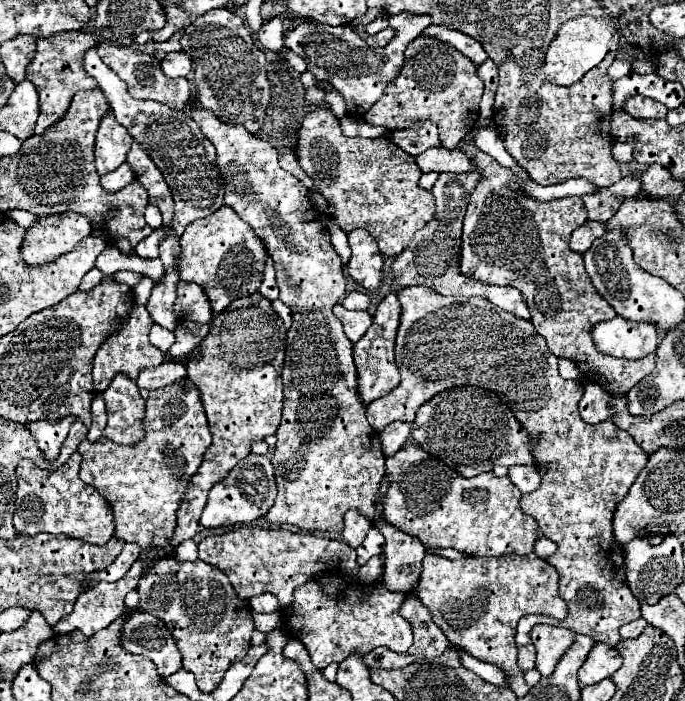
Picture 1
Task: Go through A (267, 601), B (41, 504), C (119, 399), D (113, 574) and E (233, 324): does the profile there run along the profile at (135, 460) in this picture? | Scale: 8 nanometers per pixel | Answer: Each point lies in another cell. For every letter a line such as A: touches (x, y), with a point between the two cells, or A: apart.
A: apart
B: touches (97, 491)
C: touches (137, 442)
D: touches (136, 544)
E: touches (202, 455)

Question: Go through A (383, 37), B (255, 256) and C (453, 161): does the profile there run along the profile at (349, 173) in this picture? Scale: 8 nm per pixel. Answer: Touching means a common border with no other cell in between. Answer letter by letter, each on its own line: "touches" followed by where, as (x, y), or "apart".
A: apart
B: apart
C: touches (417, 165)

